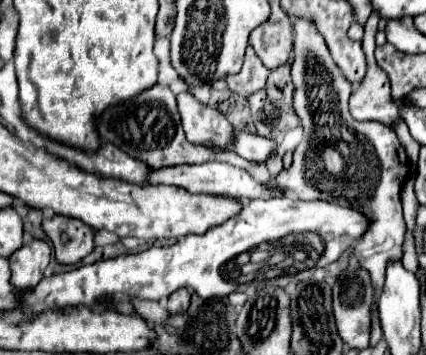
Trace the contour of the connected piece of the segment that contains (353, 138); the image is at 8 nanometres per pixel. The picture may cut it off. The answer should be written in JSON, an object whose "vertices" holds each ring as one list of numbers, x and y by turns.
{"vertices":[[293,19,295,59,291,79,295,83,293,109,301,119,305,137,293,153,293,165,283,169,275,183,307,201,333,201,371,217,367,233,353,245,359,267,371,275,375,295,385,283,385,269,391,261,401,261,405,241,405,219,401,209,401,189,409,177,409,161,393,129,379,121,355,121,349,113,351,83,335,65,323,35,311,19]]}

